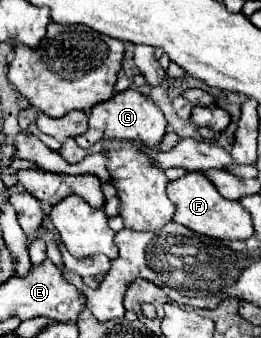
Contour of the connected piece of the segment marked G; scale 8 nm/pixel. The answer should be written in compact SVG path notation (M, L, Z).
M127 89L115 93L109 101L95 105L89 113L89 129L85 135L77 137L75 141L81 147L91 147L101 139L125 139L125 141L143 141L143 145L157 145L165 135L167 121L161 109L143 93L135 89Z

